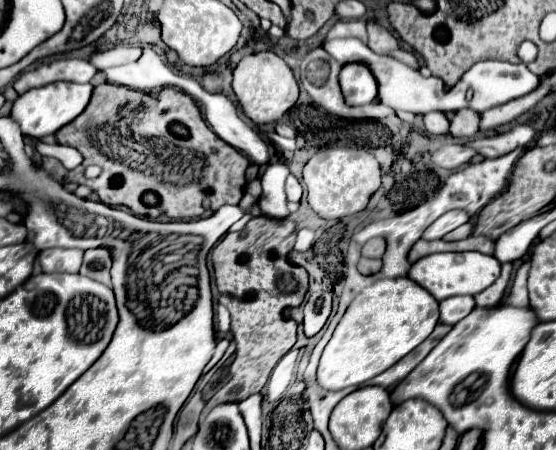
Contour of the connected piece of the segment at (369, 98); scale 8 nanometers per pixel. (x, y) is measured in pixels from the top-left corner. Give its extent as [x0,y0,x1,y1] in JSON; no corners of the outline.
[340,63,376,105]

